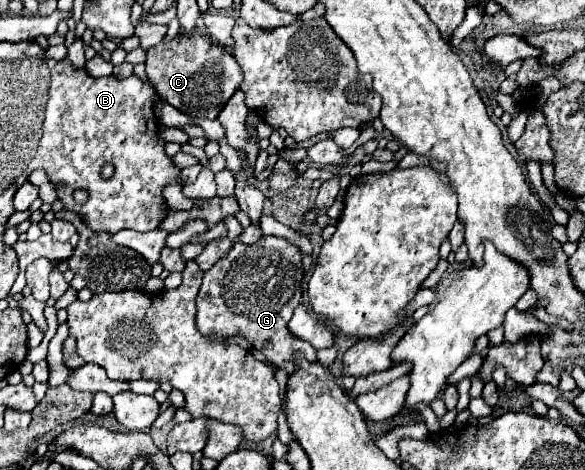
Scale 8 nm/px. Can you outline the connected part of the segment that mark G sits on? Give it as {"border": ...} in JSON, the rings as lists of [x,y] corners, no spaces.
{"border":[[[261,237],[251,245],[235,243],[235,247],[203,277],[203,285],[197,295],[197,329],[207,337],[241,335],[269,361],[289,373],[295,367],[291,361],[291,353],[295,349],[303,351],[309,361],[317,361],[315,349],[305,341],[291,337],[287,329],[293,309],[303,301],[301,287],[301,253],[289,241],[279,237]]]}

